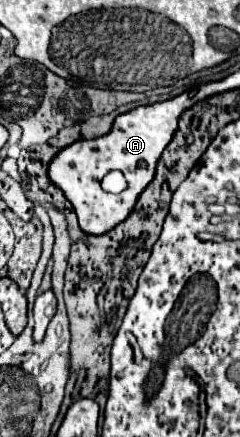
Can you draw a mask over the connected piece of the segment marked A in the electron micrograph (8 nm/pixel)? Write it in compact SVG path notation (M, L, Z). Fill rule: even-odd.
M183 93L183 95L163 101L163 103L137 107L129 113L119 115L115 119L115 125L109 135L89 139L89 141L87 139L75 141L73 145L65 147L55 157L55 161L51 161L49 177L55 185L59 185L59 189L65 193L65 197L71 201L71 205L79 217L79 227L85 233L103 235L103 233L111 231L115 225L123 223L131 215L139 195L145 191L145 187L155 177L157 161L159 161L161 153L165 151L165 147L169 145L169 141L173 139L173 135L177 131L179 117L183 115L183 111L187 107L193 107L195 103L197 103L197 99ZM111 169L119 169L125 175L129 187L123 193L113 195L113 193L105 193L101 189L99 183L105 177L105 173Z

